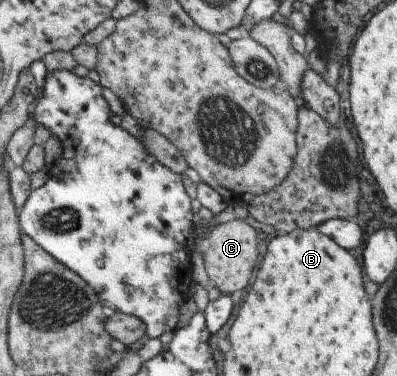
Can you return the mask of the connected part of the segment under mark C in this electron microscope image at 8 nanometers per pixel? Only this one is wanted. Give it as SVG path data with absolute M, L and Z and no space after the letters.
M233 219L215 225L206 236L202 250L204 270L213 286L223 295L241 292L251 278L257 258L257 234L243 219Z

